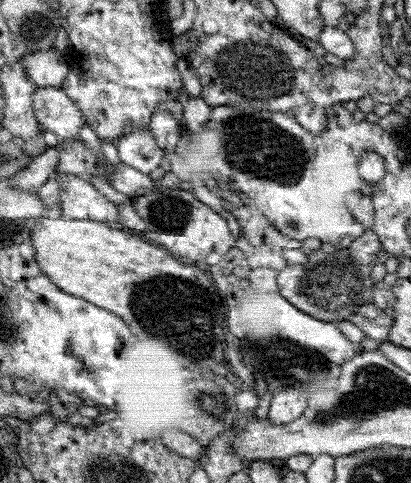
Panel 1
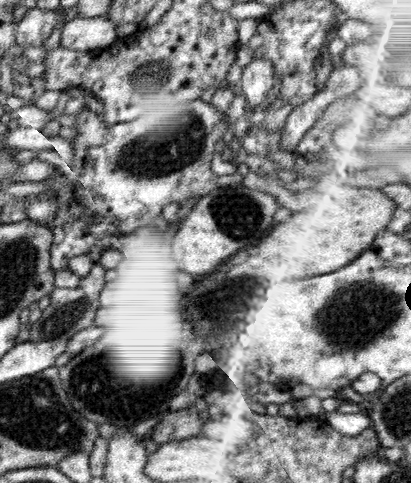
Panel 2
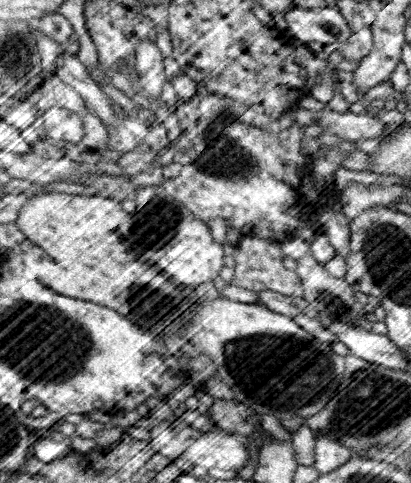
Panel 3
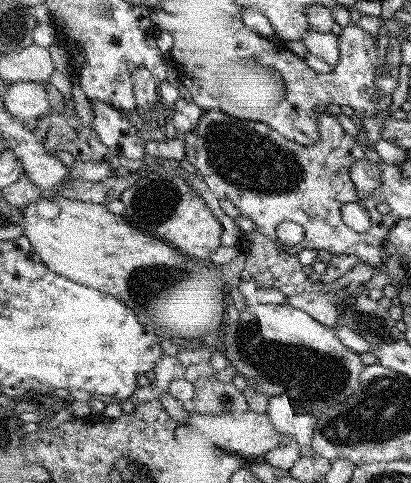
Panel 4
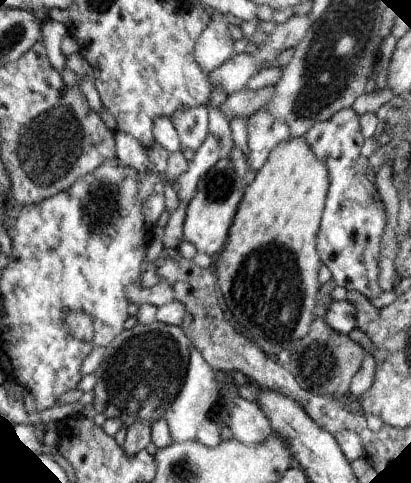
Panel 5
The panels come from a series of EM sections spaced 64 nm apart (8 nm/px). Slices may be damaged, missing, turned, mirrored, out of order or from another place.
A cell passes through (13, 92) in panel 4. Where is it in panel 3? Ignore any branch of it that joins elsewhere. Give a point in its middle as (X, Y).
(13, 111)

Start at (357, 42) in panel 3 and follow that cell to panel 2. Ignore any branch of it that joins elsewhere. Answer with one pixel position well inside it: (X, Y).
(37, 27)

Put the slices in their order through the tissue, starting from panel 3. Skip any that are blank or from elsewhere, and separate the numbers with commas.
3, 2, 4, 1, 5

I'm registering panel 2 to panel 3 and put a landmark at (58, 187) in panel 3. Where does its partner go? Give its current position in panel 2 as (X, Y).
(354, 176)

